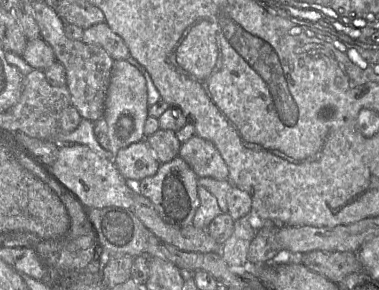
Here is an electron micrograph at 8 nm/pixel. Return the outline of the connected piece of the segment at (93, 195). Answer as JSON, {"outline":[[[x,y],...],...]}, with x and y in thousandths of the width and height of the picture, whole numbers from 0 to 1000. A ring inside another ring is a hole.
{"outline":[[[169,497],[156,500],[150,548],[127,576],[119,576],[166,641],[187,659],[195,676],[219,703],[227,721],[317,714],[346,721],[351,710],[354,641],[330,617],[309,583],[303,559],[290,548],[264,541],[251,521],[216,497]]]}

